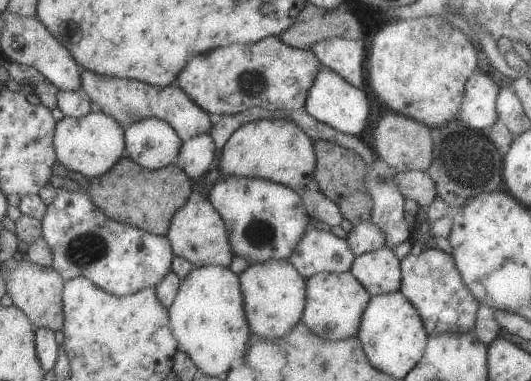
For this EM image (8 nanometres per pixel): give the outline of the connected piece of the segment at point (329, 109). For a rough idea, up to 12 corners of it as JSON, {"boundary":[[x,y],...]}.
{"boundary":[[322,64],[305,109],[336,131],[360,137],[370,99]]}

